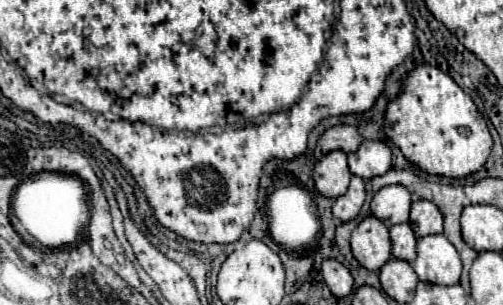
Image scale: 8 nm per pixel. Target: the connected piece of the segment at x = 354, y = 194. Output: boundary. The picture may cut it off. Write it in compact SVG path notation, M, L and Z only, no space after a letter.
M353 176L347 194L343 194L341 198L337 198L333 202L333 216L339 218L341 222L349 222L349 220L357 218L363 202L365 202L365 184L363 184L363 178Z

